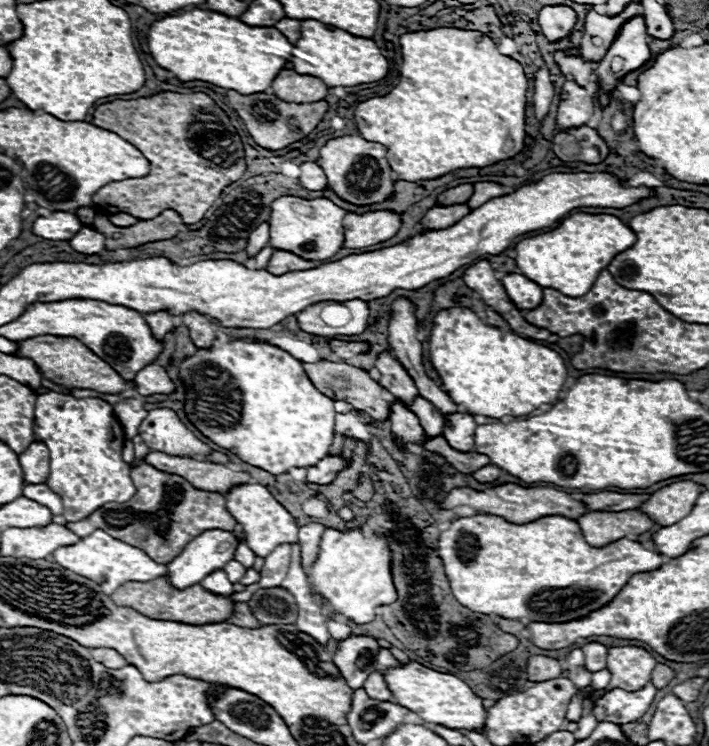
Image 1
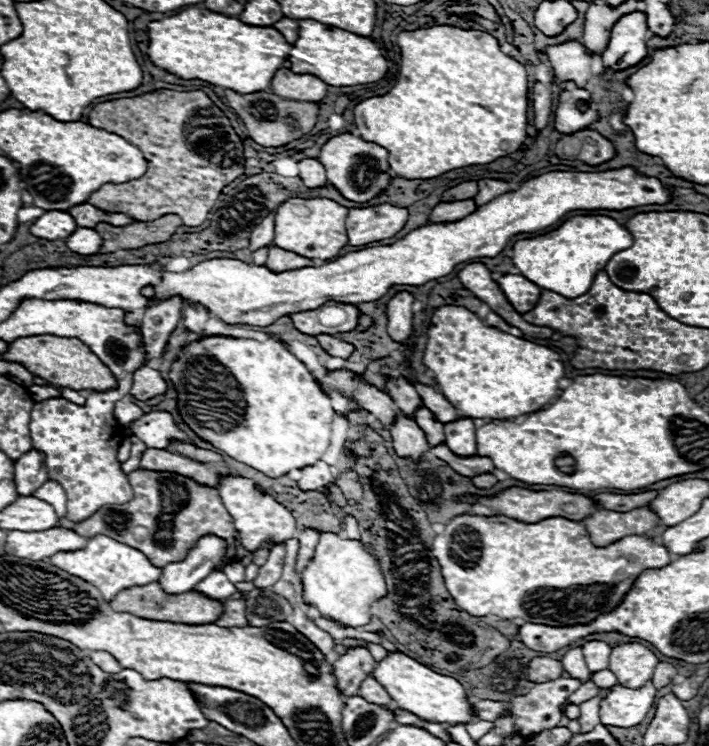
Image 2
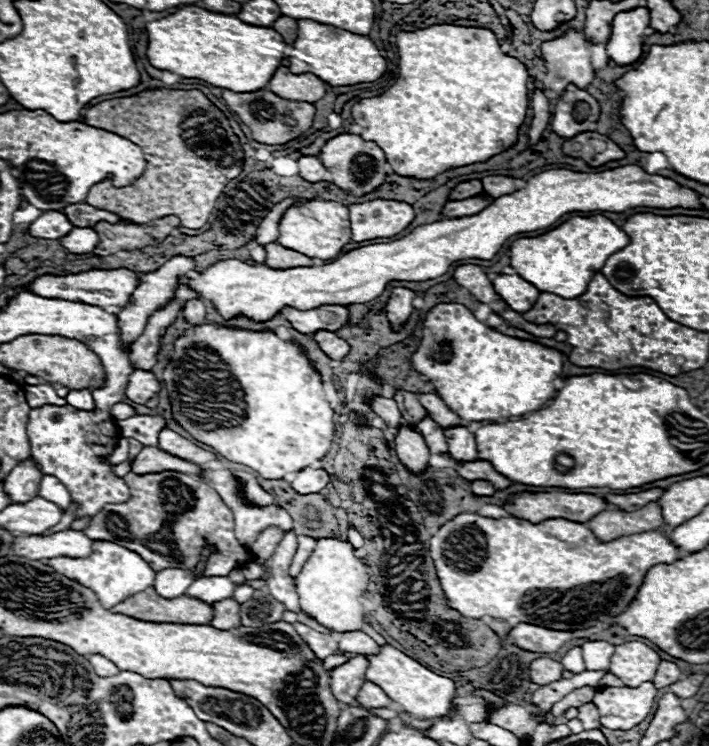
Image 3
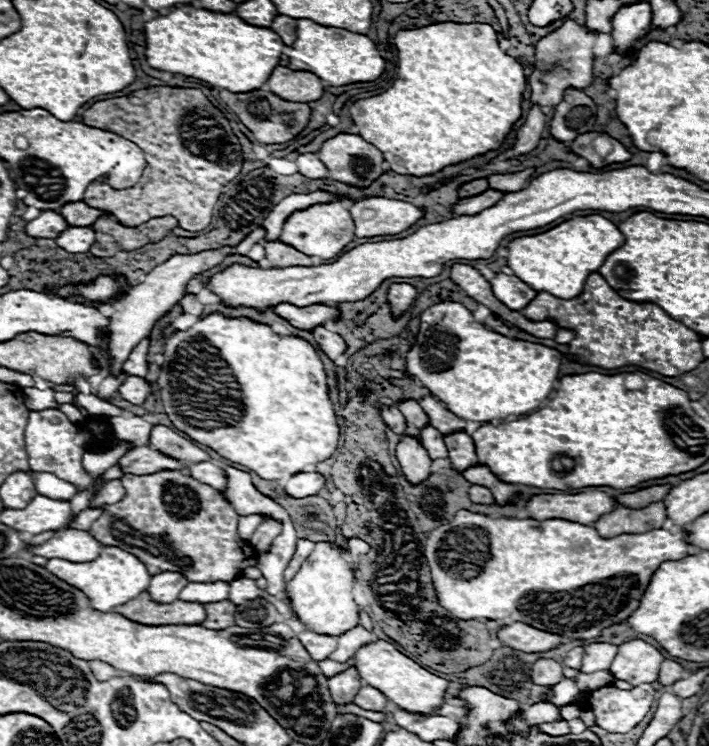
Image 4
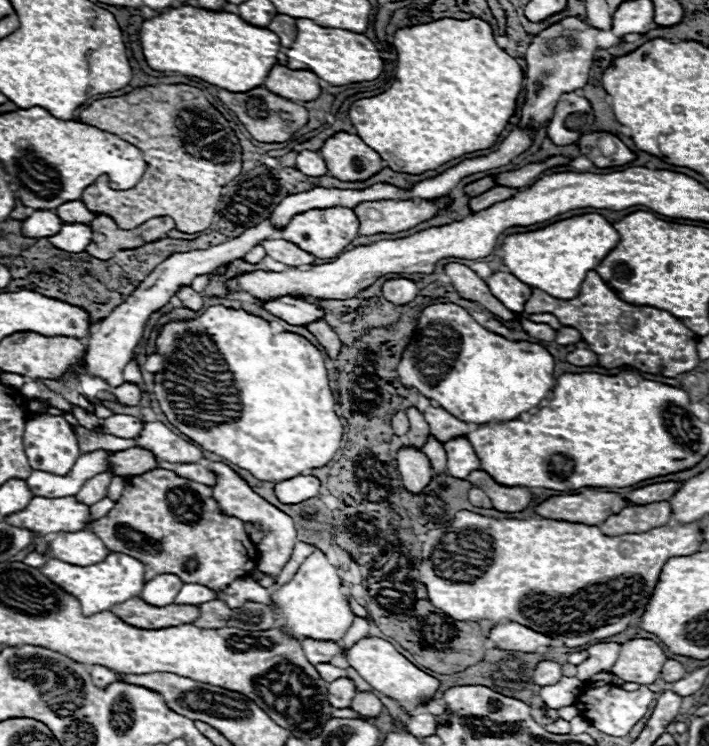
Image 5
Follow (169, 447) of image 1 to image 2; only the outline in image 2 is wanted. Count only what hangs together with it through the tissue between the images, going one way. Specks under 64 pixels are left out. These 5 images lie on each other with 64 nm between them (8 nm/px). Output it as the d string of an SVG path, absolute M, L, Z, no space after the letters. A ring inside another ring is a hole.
M150 412L142 418L130 422L130 432L138 440L142 440L148 448L166 448L170 438L186 440L186 434L180 432L168 412Z

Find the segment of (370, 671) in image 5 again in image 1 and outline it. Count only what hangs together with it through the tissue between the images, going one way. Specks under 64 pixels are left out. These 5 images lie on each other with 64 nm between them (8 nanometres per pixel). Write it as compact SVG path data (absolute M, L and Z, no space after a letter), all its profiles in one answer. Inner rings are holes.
M408 662L394 668L384 668L382 676L386 678L386 684L390 686L390 692L394 694L394 700L402 704L404 708L416 712L422 720L432 724L442 724L452 730L480 730L486 722L486 712L482 706L482 698L478 698L468 684L464 684L460 678L452 674L442 674L436 670L430 670L418 662Z

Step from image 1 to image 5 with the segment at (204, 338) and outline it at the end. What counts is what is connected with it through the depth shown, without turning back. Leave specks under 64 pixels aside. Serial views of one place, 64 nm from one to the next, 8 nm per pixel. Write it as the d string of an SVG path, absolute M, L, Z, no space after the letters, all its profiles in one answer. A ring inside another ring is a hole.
M180 286L176 296L178 296L178 298L182 300L182 304L184 304L186 308L190 308L190 310L202 308L202 296L200 296L196 290L192 290L190 286Z

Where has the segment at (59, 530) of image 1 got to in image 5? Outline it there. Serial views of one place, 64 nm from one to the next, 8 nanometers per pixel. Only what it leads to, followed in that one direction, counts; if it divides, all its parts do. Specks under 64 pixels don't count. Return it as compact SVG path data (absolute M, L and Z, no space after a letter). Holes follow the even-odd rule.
M90 530L60 532L50 542L50 556L76 566L90 566L106 560L108 548Z

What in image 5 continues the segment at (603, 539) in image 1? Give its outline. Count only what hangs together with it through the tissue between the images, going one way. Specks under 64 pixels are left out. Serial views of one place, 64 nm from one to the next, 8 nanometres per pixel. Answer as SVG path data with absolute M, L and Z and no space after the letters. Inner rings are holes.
M652 502L652 504L634 504L626 510L610 516L608 520L598 526L606 536L620 536L620 534L638 534L650 528L664 526L672 520L672 508L668 502Z

